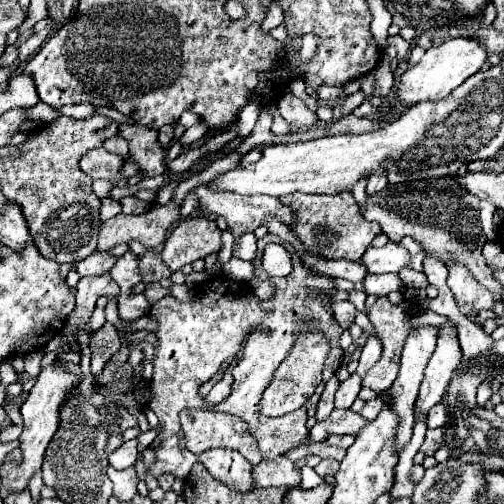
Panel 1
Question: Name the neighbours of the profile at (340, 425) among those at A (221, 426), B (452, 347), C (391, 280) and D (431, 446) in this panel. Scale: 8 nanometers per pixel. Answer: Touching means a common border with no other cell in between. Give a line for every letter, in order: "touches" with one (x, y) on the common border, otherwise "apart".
A: apart
B: apart
C: apart
D: apart

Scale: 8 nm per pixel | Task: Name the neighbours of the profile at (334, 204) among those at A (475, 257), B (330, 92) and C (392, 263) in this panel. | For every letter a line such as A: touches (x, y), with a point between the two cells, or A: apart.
A: touches (370, 220)
B: apart
C: touches (363, 253)

